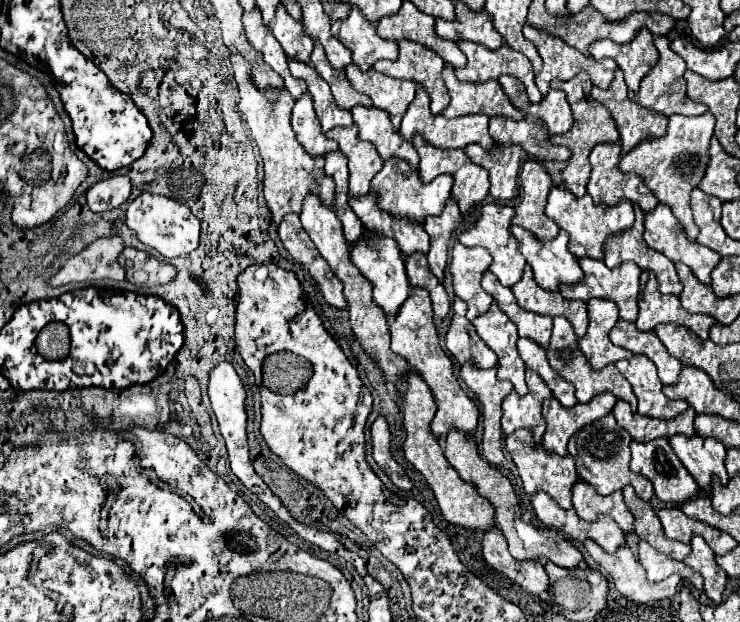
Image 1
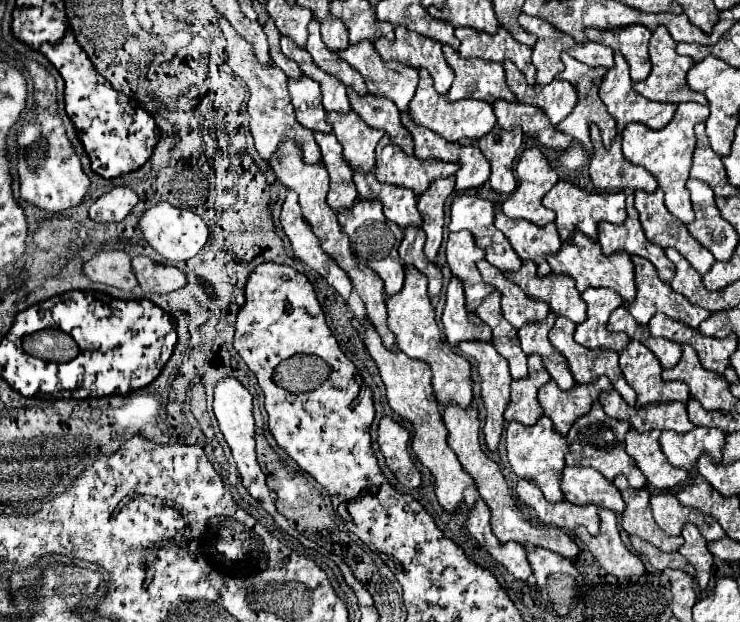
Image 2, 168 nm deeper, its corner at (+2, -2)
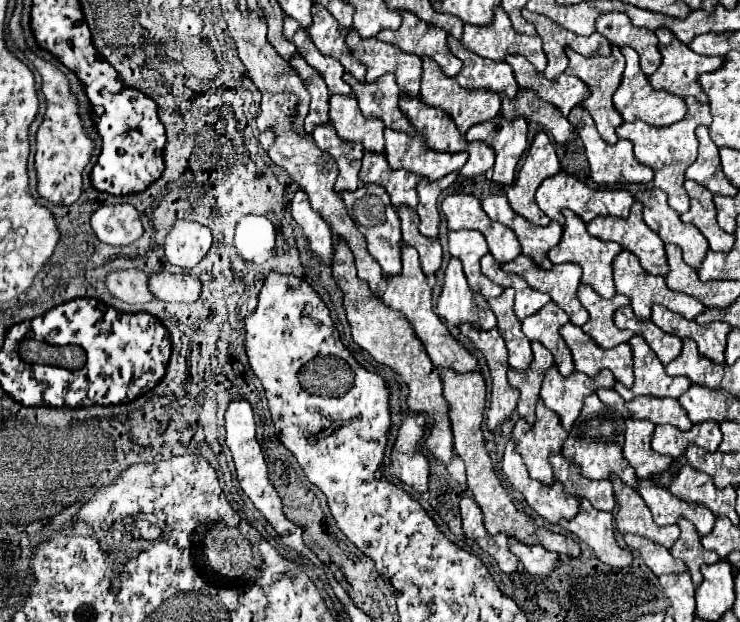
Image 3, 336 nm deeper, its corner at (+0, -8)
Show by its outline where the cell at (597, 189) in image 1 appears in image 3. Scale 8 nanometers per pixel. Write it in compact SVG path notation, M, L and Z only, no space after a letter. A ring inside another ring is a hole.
M574 106L570 116L568 116L570 124L578 130L582 142L584 142L584 148L586 148L586 158L590 162L590 176L596 184L600 186L608 186L608 188L616 188L616 186L624 186L624 184L650 184L654 180L654 172L640 164L634 154L632 154L632 144L630 140L618 140L614 146L608 146L600 136L598 136L598 130L594 126L594 120L592 116L582 108L582 106Z

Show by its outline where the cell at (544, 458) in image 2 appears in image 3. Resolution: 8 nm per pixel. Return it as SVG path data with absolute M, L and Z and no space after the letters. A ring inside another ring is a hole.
M540 400L536 404L534 426L531 428L520 418L514 426L512 436L516 439L516 452L520 452L520 456L524 458L530 476L546 486L552 486L554 476L548 458L562 452L562 444L568 438L568 432L560 426L556 412L548 410Z

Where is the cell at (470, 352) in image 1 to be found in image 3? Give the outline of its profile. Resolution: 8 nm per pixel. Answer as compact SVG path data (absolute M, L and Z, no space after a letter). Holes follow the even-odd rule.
M450 258L446 268L444 290L438 300L438 314L454 326L464 322L478 330L492 330L496 326L496 316L490 312L488 302L468 288L462 264L454 258Z

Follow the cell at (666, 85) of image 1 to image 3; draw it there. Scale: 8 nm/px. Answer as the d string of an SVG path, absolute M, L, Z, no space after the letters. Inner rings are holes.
M660 28L656 32L660 44L658 44L658 50L662 54L662 64L660 68L648 78L648 82L652 84L654 90L666 90L674 96L680 96L680 98L688 98L688 96L694 96L696 100L700 100L702 104L708 104L708 96L702 92L700 84L698 84L698 76L704 74L704 72L712 72L712 70L718 70L722 66L722 60L724 58L718 58L718 56L698 56L694 52L690 52L690 48L686 44L682 44L670 30L666 28Z

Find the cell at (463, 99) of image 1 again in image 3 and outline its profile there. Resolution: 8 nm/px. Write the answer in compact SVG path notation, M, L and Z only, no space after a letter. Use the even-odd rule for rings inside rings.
M448 36L448 48L454 56L458 56L464 66L460 74L456 76L456 82L462 88L470 90L490 90L496 94L504 94L510 100L518 94L518 84L514 80L512 68L506 62L494 62L494 60L482 60L480 56L474 56L472 52L466 52L460 44L460 40L454 40Z

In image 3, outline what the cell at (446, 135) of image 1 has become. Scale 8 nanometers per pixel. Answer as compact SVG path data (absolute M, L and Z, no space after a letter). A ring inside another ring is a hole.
M428 56L422 58L420 100L426 106L444 110L454 120L454 124L458 126L458 130L462 134L466 134L466 130L470 130L470 126L492 120L500 112L500 96L494 96L494 92L466 92L466 88L458 88L458 82L442 76L442 70L438 68L438 64L434 64L434 60L430 60Z

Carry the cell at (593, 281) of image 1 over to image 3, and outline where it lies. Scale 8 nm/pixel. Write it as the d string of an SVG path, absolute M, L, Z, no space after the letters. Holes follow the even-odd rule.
M566 210L564 212L566 216L566 226L564 226L564 234L562 234L562 240L558 246L554 246L550 252L548 252L548 258L552 260L552 264L564 264L564 262L572 262L572 264L578 264L582 268L582 284L590 286L592 290L596 290L600 296L604 298L612 298L616 296L616 286L614 286L614 258L622 252L622 248L614 242L602 242L594 236L588 234L586 230L586 224L582 224L582 220L578 220L578 216L574 216L574 212Z

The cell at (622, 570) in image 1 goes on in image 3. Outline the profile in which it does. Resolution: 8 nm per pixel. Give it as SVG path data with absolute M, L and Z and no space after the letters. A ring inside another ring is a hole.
M582 500L582 508L574 520L560 520L560 526L574 534L578 540L586 542L600 562L614 566L614 568L626 568L632 564L632 552L618 546L614 538L614 524L612 524L610 512L600 512L588 500Z

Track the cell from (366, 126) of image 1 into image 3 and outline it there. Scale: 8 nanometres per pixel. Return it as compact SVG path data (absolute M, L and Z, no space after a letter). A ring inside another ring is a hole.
M386 74L374 84L362 84L352 76L344 76L344 80L352 86L352 92L358 98L358 106L366 118L380 118L386 128L394 128L398 132L414 136L414 128L410 128L410 122L406 120L406 116L402 116L398 108L400 88L396 86L394 76Z

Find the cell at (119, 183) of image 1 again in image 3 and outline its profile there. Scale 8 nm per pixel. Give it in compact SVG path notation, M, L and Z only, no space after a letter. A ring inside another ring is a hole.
M132 204L100 206L92 214L90 224L98 240L112 246L128 246L144 232L138 218L138 210Z

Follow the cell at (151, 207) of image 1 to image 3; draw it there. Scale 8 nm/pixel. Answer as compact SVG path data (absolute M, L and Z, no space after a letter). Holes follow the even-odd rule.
M176 220L164 240L166 262L188 270L206 256L210 246L212 246L210 228L190 220Z

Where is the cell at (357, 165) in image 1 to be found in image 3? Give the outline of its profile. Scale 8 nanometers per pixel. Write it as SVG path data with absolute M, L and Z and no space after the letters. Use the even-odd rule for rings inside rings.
M330 96L330 122L336 128L340 140L356 144L360 142L366 152L384 152L384 124L380 120L366 120L358 112L356 96Z

